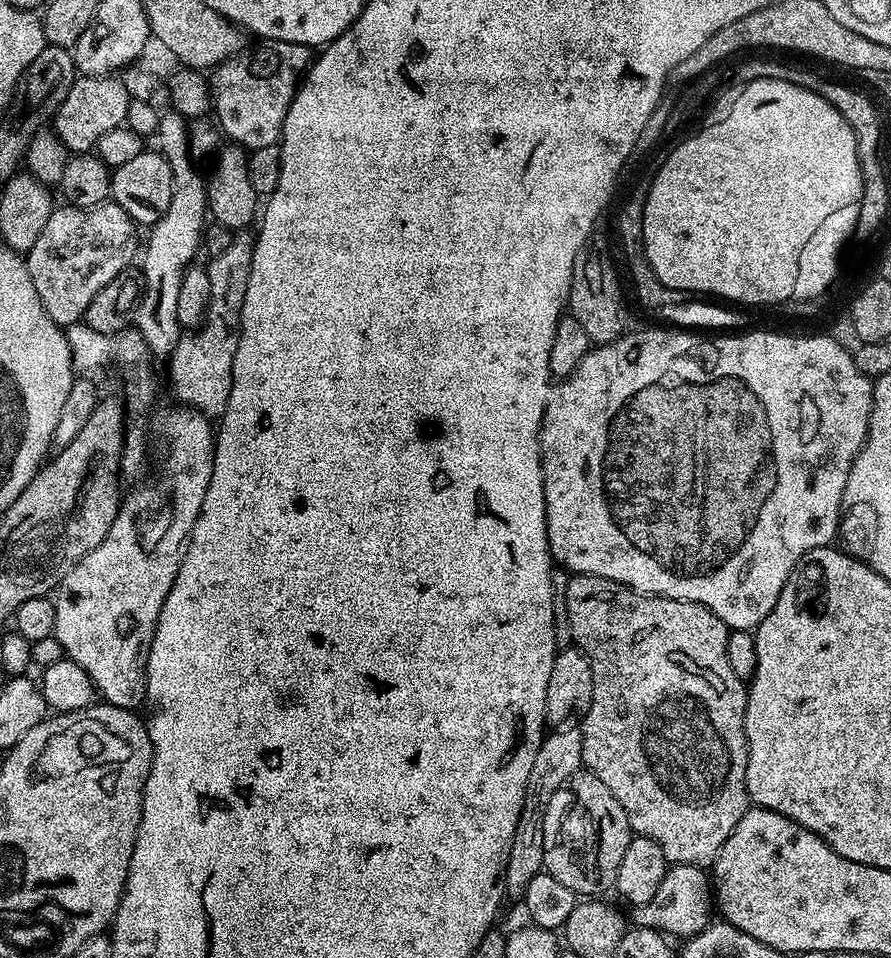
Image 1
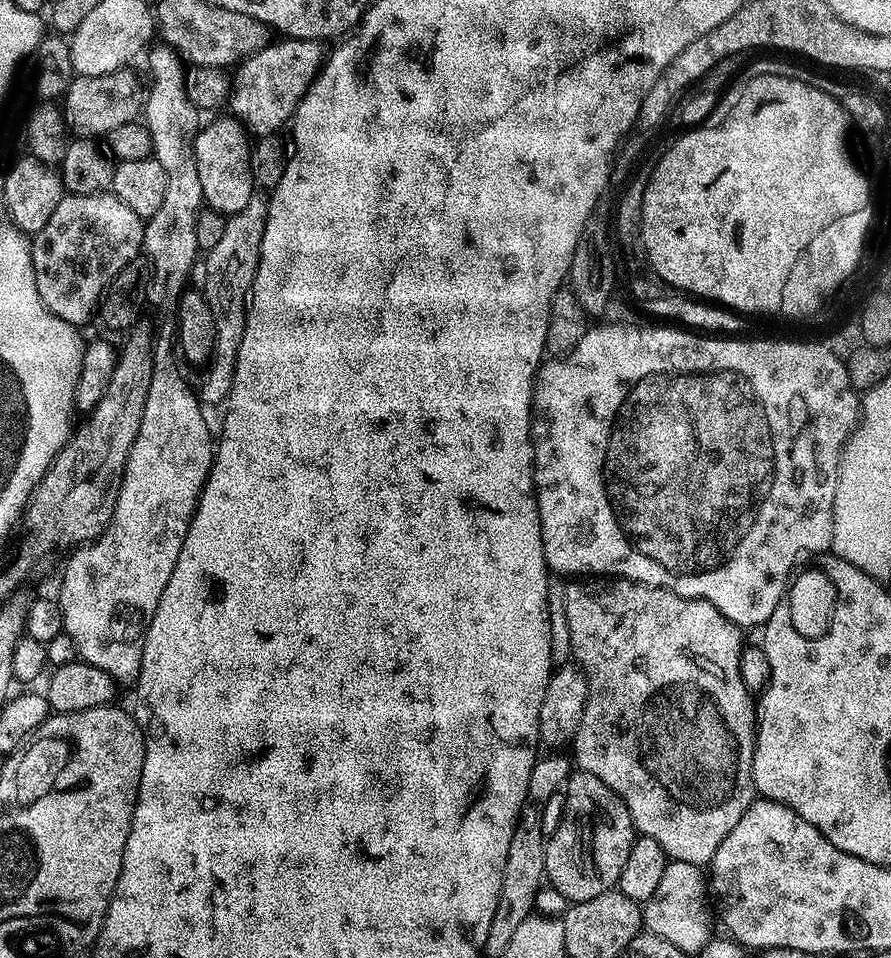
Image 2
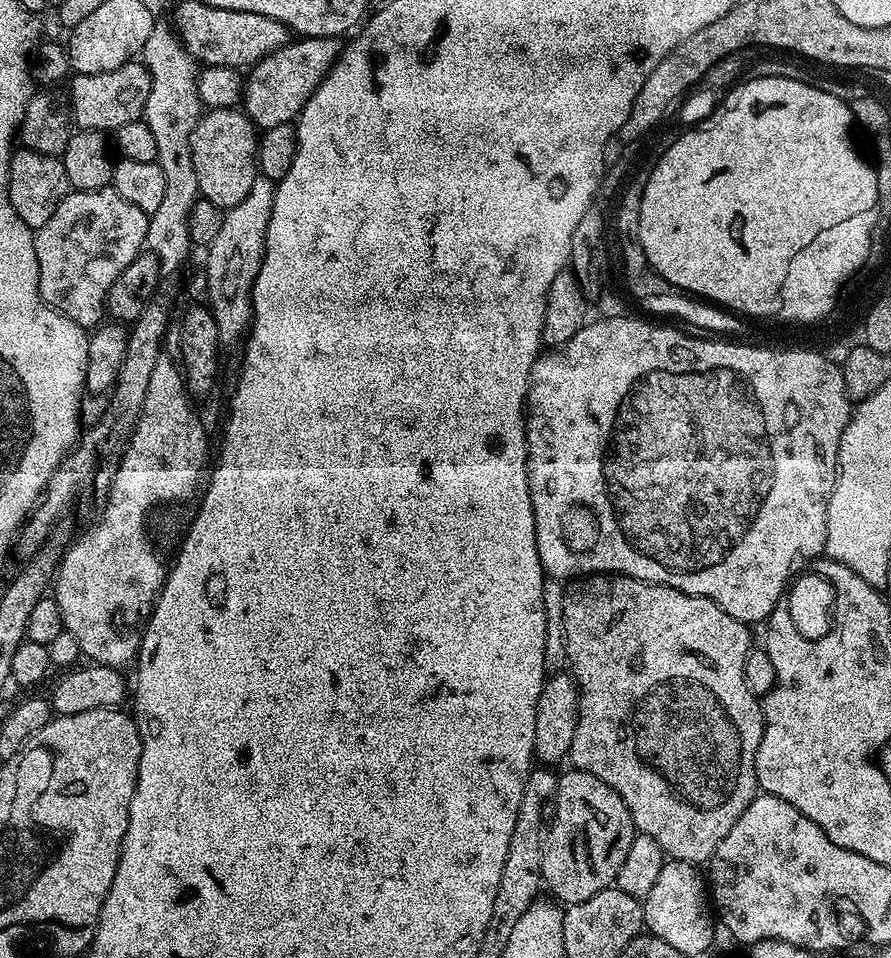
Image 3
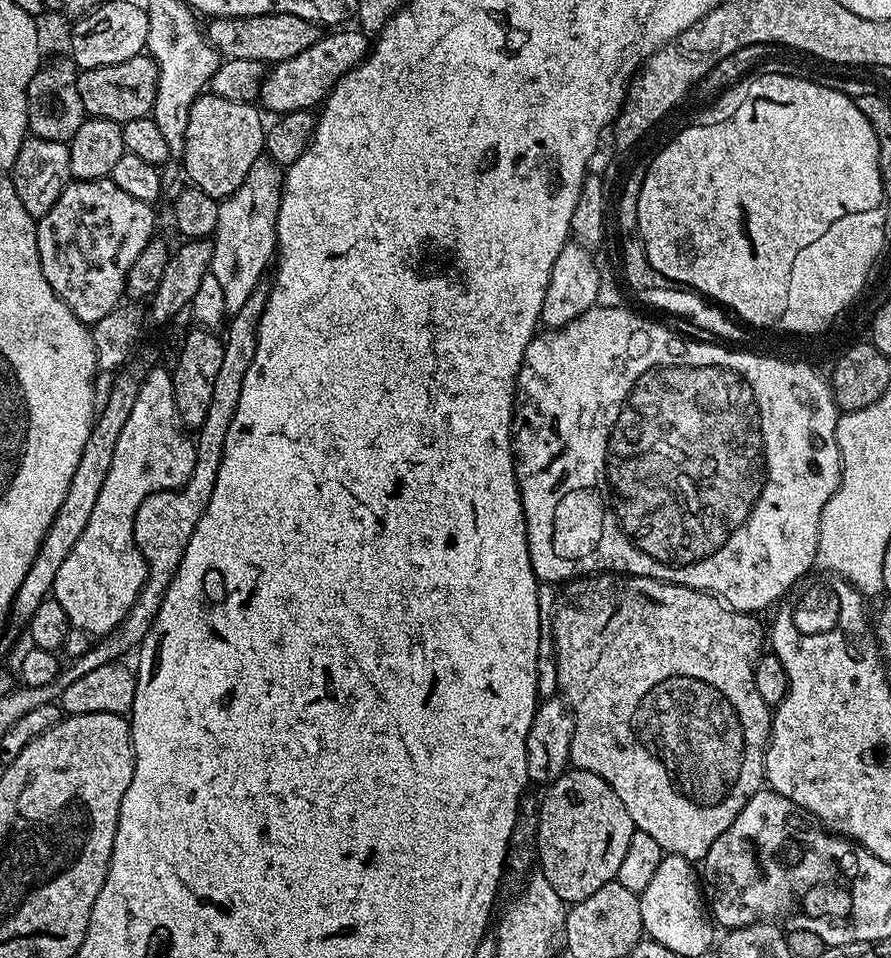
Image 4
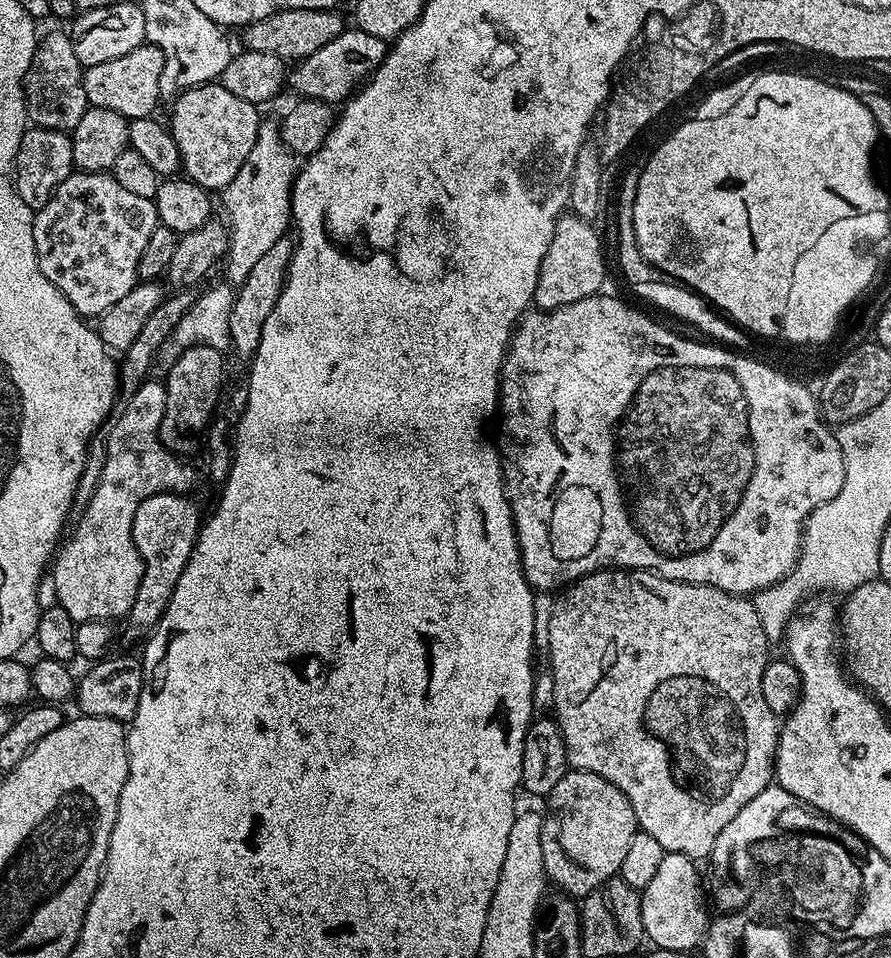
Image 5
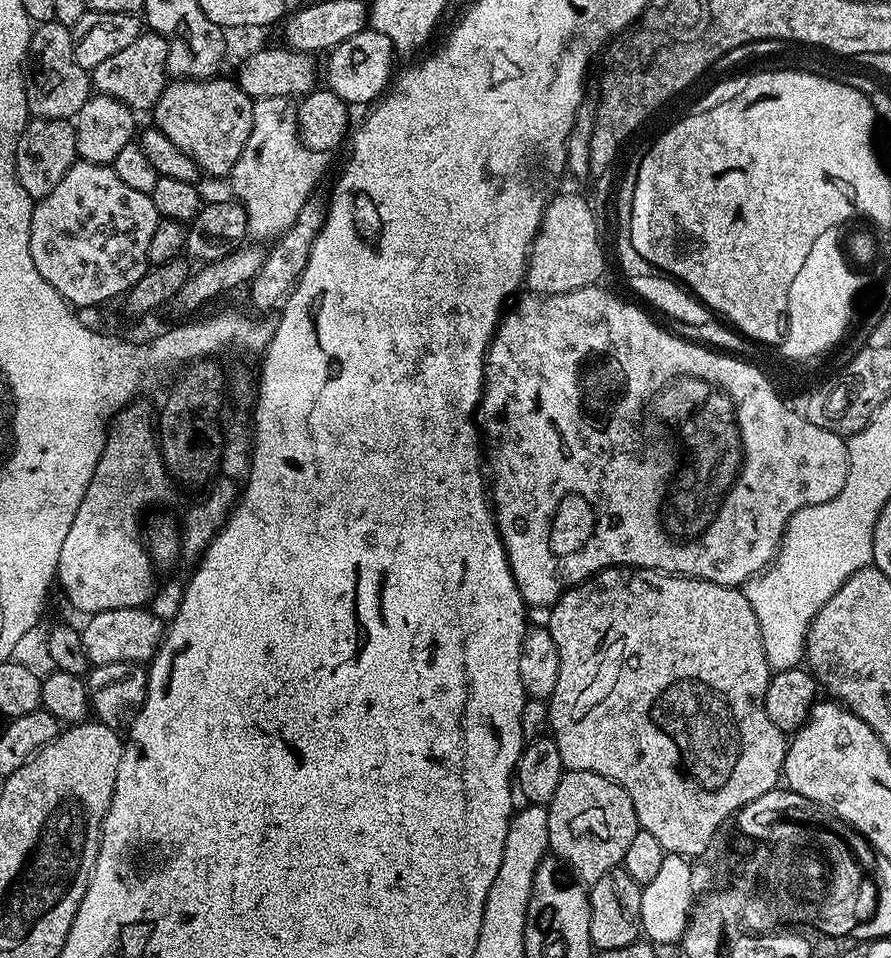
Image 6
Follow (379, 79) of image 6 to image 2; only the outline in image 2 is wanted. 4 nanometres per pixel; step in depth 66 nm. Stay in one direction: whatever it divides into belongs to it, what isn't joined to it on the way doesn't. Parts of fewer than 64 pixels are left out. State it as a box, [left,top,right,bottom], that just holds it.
[226,38,326,137]

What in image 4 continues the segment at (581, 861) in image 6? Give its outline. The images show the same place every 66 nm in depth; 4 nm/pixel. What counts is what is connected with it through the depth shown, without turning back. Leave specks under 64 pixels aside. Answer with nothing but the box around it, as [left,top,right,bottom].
[536,768,638,906]

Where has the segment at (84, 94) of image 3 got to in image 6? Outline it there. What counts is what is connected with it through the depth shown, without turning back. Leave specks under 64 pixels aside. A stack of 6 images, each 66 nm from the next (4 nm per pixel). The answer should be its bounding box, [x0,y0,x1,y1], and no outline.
[90,30,170,114]

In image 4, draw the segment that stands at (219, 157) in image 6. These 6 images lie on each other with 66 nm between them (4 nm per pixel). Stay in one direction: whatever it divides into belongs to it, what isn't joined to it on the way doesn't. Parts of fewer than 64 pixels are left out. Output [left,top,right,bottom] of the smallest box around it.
[184,94,266,201]

